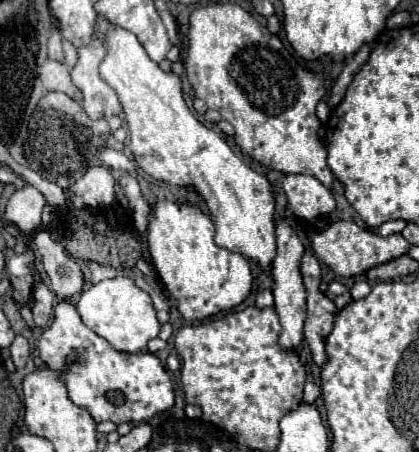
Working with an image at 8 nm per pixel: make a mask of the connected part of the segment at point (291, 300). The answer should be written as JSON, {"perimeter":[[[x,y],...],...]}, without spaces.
{"perimeter":[[[281,221],[275,229],[277,237],[277,255],[273,259],[273,295],[275,295],[275,311],[281,321],[281,335],[279,335],[279,345],[283,349],[299,349],[301,339],[303,339],[303,323],[307,315],[307,289],[303,285],[303,275],[301,275],[301,257],[305,253],[305,247],[299,239],[299,235],[285,223]]]}

